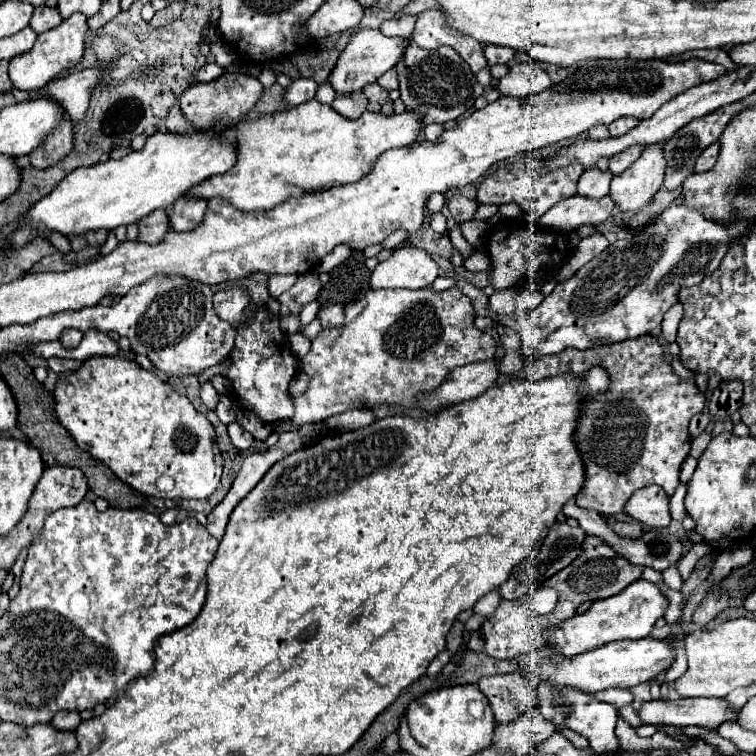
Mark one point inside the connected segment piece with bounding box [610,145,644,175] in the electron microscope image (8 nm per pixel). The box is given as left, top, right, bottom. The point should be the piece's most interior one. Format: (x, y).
(621, 162)

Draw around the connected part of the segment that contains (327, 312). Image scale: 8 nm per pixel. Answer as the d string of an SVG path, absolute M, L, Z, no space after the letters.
M326 305L320 309L318 319L324 329L334 329L344 323L344 309L340 305Z

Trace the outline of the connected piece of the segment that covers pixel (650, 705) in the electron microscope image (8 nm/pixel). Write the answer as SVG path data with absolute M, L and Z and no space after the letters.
M678 699L678 701L648 701L642 703L638 717L650 725L674 725L674 727L720 727L724 721L736 721L738 713L732 713L724 699Z

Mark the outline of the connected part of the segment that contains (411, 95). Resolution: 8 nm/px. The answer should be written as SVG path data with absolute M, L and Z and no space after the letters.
M408 39L406 51L394 69L398 71L398 89L402 103L406 105L406 109L418 111L418 115L422 115L424 125L458 119L466 109L474 105L476 97L480 97L486 89L476 81L476 75L470 71L468 63L462 61L460 55L450 47L426 51L414 45L412 39Z

